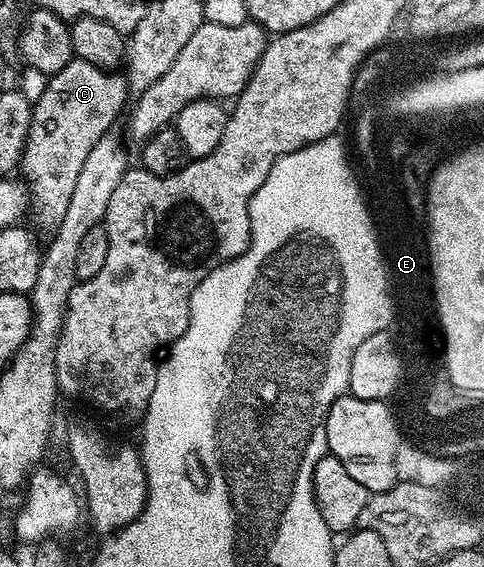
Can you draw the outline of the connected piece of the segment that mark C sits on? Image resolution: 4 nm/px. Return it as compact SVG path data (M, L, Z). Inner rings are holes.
M73 57L71 62L66 64L56 74L47 79L44 91L40 94L40 99L35 99L32 108L32 119L30 120L30 132L26 136L24 145L24 157L22 159L22 171L25 179L31 181L35 177L55 171L57 181L75 183L79 173L86 161L86 156L90 150L99 147L104 141L104 137L113 129L116 117L124 108L127 100L130 100L128 79L120 72L103 70L86 60Z

